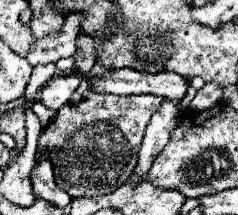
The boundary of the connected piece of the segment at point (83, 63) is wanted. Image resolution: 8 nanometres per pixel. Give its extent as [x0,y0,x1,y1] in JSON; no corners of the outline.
[76,34,96,74]

